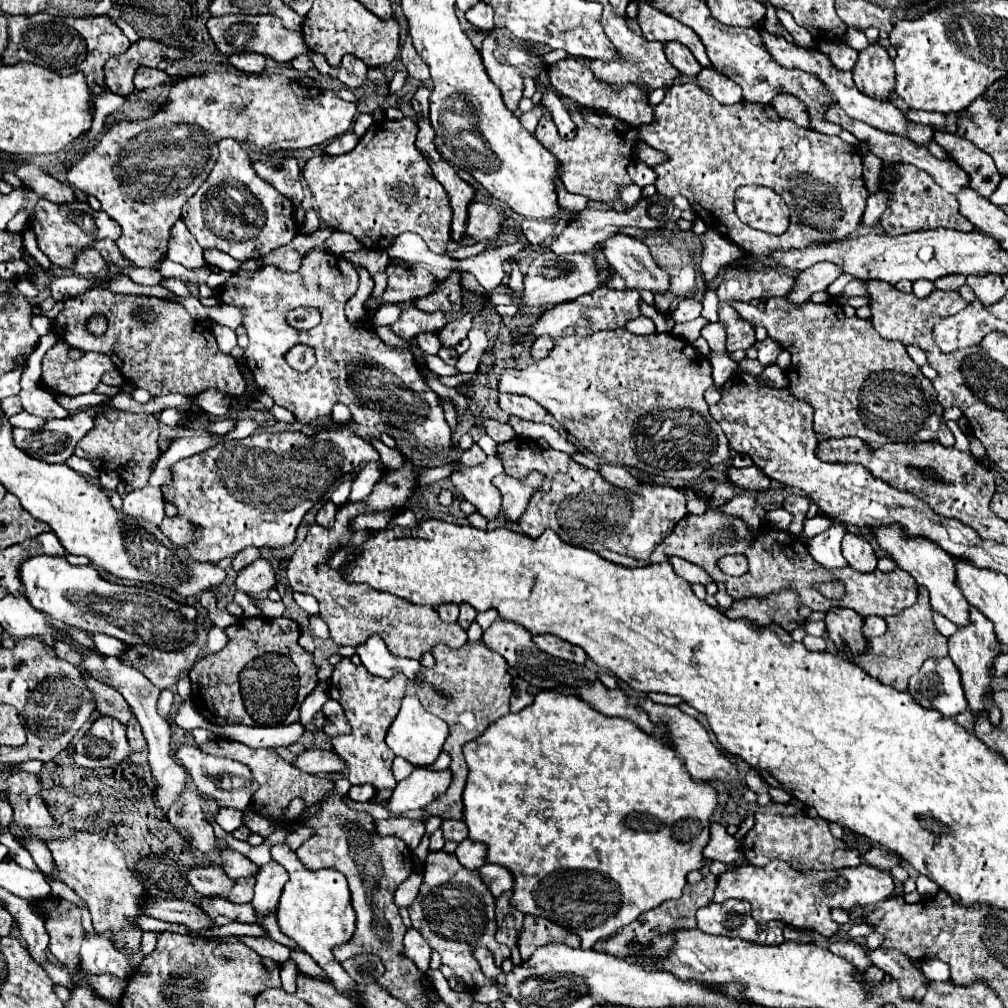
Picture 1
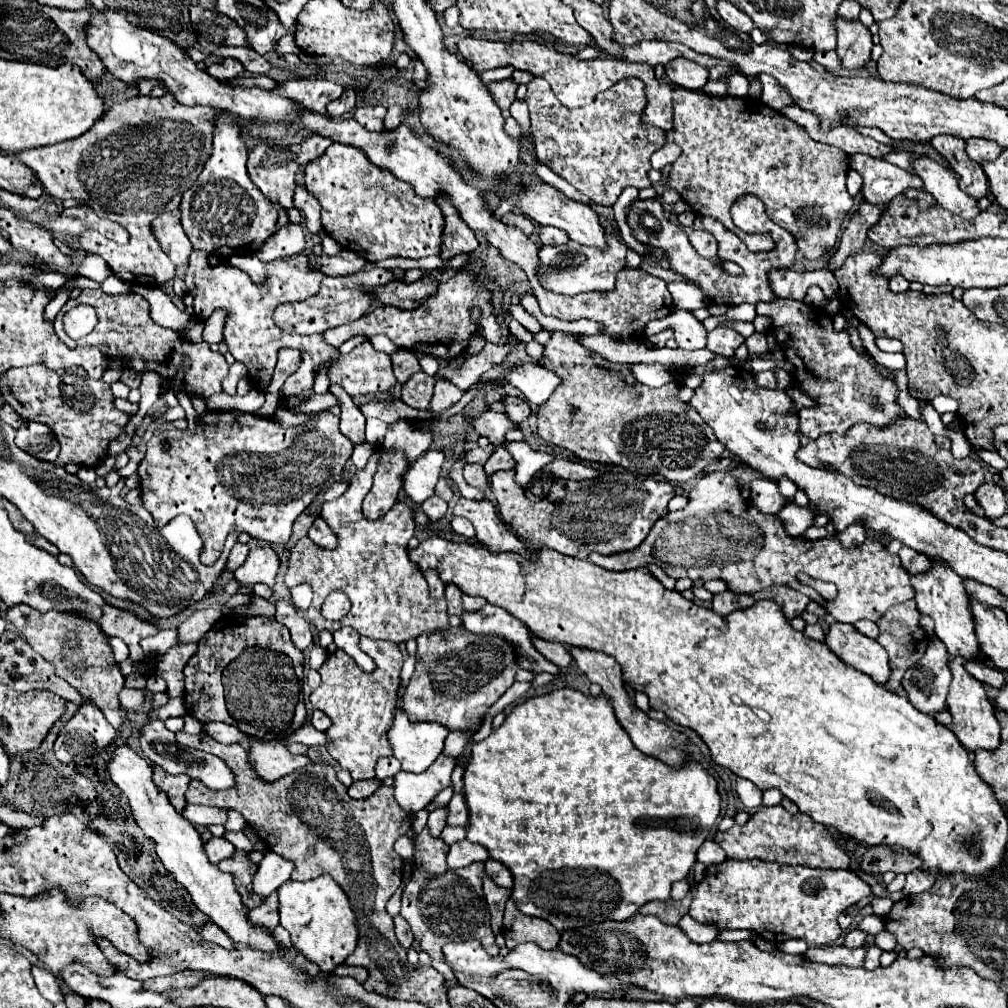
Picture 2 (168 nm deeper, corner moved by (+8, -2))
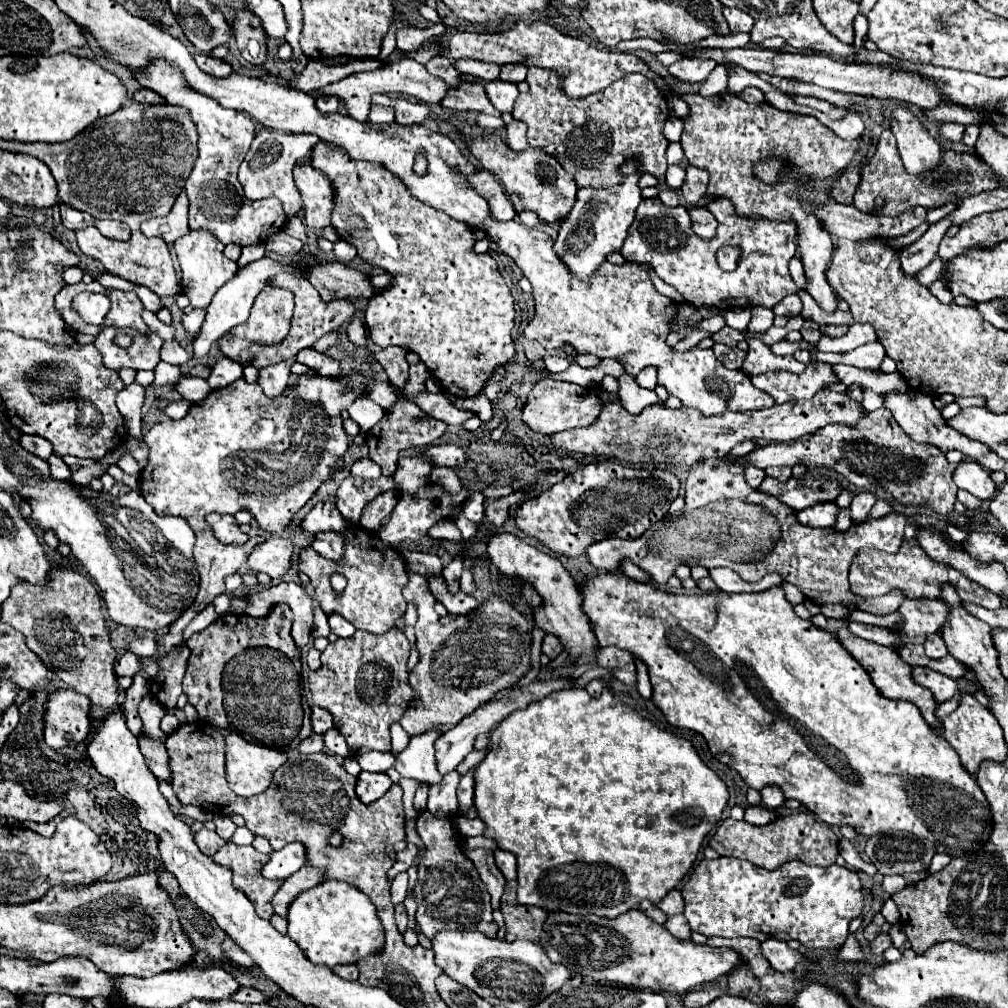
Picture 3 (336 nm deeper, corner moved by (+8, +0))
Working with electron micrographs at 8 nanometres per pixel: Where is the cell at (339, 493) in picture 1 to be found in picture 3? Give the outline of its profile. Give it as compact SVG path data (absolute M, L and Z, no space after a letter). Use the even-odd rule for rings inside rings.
M381 476L377 480L355 480L355 478L345 478L337 490L335 496L335 504L339 508L339 512L343 512L343 516L347 516L347 520L359 522L361 510L373 502L379 494L393 490L395 482L393 478Z

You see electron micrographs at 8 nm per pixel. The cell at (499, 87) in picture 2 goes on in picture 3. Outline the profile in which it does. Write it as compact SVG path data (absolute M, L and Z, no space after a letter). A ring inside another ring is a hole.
M493 80L493 82L485 82L485 92L491 100L491 104L499 110L499 112L511 112L513 104L519 96L519 90L513 82L503 82L503 80Z

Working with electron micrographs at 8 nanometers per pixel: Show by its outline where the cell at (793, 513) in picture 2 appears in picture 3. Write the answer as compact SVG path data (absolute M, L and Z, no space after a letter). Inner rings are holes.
M823 502L823 504L815 504L805 510L797 512L797 520L805 526L833 526L835 518L837 518L839 508L835 506L835 502Z

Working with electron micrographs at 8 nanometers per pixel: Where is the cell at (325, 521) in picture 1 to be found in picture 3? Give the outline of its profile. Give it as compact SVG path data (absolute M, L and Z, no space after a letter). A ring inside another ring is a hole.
M317 532L311 546L323 558L329 558L329 560L341 560L343 558L343 538L335 532Z

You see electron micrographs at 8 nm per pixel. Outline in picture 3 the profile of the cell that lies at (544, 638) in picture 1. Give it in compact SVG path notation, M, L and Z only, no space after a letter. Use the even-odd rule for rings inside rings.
M547 634L543 640L543 654L549 658L557 658L561 652L563 652L563 646L559 644L559 638Z

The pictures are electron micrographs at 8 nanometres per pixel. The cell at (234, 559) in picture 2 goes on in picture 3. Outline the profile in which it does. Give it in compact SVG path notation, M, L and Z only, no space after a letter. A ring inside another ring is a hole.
M209 514L207 522L211 524L215 536L223 544L233 544L233 546L243 546L247 544L249 536L239 530L239 524L233 516L223 516L223 514Z

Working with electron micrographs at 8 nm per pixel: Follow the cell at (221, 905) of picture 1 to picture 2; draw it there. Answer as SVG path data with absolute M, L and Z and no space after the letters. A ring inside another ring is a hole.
M271 892L261 906L249 910L249 922L253 922L255 926L263 926L267 930L273 930L279 924L279 898L277 898L277 892Z

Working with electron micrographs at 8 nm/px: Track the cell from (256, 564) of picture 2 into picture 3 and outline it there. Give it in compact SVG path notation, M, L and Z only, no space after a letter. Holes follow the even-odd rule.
M269 538L263 544L257 544L247 560L251 572L265 572L271 578L281 578L291 562L289 556L293 552L293 544L285 538Z

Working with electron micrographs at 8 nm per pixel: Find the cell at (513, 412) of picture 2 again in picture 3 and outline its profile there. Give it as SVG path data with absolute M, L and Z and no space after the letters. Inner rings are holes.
M539 380L525 406L523 406L523 422L541 434L555 434L555 432L565 432L575 426L587 426L593 424L599 416L599 400L595 398L593 388L583 388L577 384L567 384L567 382L555 382L555 380Z

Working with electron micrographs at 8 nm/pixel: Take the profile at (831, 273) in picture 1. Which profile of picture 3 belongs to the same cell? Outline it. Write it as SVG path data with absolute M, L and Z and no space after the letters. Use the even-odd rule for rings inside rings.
M883 130L877 150L861 174L861 182L853 196L853 206L865 214L873 216L897 216L899 212L911 210L913 206L939 208L951 200L969 198L979 192L997 188L997 176L991 168L985 168L983 162L973 160L969 154L955 154L953 150L943 152L943 164L935 170L933 180L923 180L921 176L911 176L905 172L903 162L899 160L896 139L891 130ZM875 200L881 200L881 210L875 210Z

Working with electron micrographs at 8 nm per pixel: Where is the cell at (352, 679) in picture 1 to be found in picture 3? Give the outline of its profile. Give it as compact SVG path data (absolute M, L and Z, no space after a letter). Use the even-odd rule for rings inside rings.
M395 626L391 632L383 636L375 636L363 630L357 630L351 638L339 638L337 642L329 644L321 654L321 670L311 672L309 688L313 694L313 704L325 708L333 714L335 728L345 736L351 754L365 754L369 750L391 750L391 736L389 728L393 722L401 718L407 708L407 702L413 696L413 690L407 682L407 658L409 658L409 642L405 634Z

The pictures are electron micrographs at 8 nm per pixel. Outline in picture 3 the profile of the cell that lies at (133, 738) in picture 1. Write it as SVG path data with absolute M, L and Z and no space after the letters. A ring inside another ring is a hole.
M67 566L53 568L45 588L17 584L3 604L3 622L19 630L29 650L55 672L69 688L85 694L93 704L113 710L117 706L117 676L113 664L117 652L111 646L109 630L101 614L101 598L91 580Z

